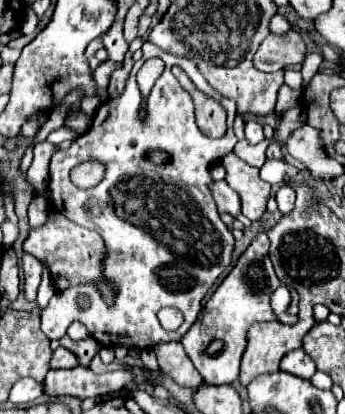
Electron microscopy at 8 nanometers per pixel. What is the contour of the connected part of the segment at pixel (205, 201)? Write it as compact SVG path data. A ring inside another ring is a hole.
M146 42L142 50L144 50L142 60L138 60L134 64L134 68L126 80L124 92L120 96L104 102L96 110L90 130L86 134L82 134L80 138L76 138L68 150L56 152L50 160L50 184L48 184L48 188L50 188L52 206L58 204L60 212L68 220L72 220L74 224L84 226L88 230L94 230L104 238L106 248L108 248L108 258L104 260L104 272L118 286L118 296L116 296L114 306L108 306L102 300L100 292L92 286L68 288L66 292L56 294L40 314L42 332L51 341L60 340L66 334L68 326L76 320L88 328L92 338L96 338L102 346L110 346L110 348L114 346L114 344L110 344L110 340L122 340L122 346L132 346L132 348L150 348L162 340L180 340L190 330L190 326L196 322L196 318L202 310L202 300L204 300L206 292L216 282L216 278L224 272L224 268L230 264L230 256L234 250L234 236L226 228L226 224L220 220L220 214L216 210L216 204L214 204L214 198L208 190L208 184L214 182L210 178L210 166L216 160L222 160L222 156L226 156L226 152L232 152L236 142L238 142L238 138L234 136L234 130L232 130L232 124L236 118L236 104L234 104L234 100L222 96L220 92L214 92L214 88L198 72L198 66L194 64L194 60L186 60L184 56L174 56L174 54L162 52L158 46L154 46L150 42ZM152 56L162 58L166 62L166 70L156 80L156 84L148 96L148 118L146 118L146 122L140 122L140 118L138 118L140 92L138 92L138 84L136 84L136 72ZM174 64L180 64L188 72L192 82L204 94L208 94L212 98L218 96L218 100L222 102L222 106L228 112L228 132L224 138L212 140L212 138L206 138L198 130L198 126L194 122L192 96L180 86L180 82L170 72L170 68ZM150 152L168 154L168 162L166 164L154 164L148 158ZM86 160L98 160L102 164L108 164L108 174L96 188L82 190L70 182L70 170L78 162L86 162ZM80 294L88 296L88 300L90 300L88 308L78 306ZM164 306L174 306L184 314L184 324L176 332L162 330L162 326L156 318L158 310Z

